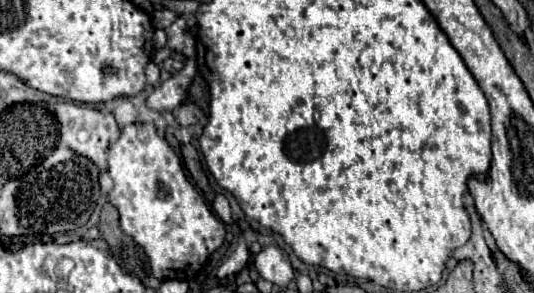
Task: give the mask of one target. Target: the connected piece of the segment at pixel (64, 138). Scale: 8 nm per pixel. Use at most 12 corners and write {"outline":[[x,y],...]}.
{"outline":[[47,101],[59,143],[107,171],[119,137],[111,113]]}

